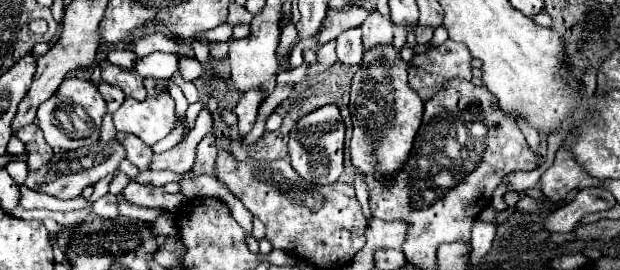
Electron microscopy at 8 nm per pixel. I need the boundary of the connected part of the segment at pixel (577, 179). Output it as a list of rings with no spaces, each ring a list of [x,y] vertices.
[[[560,148],[556,152],[554,164],[542,174],[540,178],[540,190],[550,200],[564,200],[566,194],[574,188],[600,188],[598,180],[592,180],[584,170],[572,160],[568,148]]]

